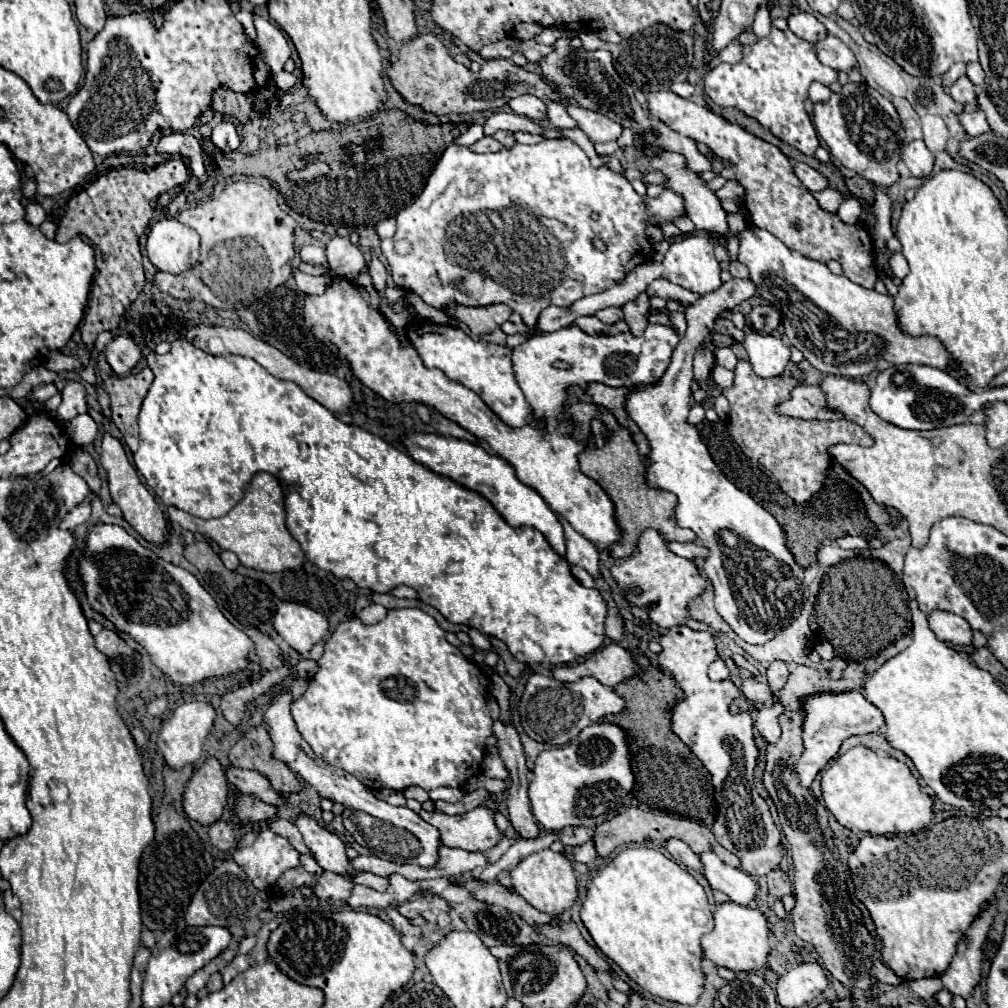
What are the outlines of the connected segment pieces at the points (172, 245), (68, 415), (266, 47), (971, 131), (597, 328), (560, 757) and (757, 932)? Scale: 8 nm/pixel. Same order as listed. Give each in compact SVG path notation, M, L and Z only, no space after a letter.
M175 218L149 226L147 256L151 264L169 274L181 274L199 262L199 234Z
M69 382L69 384L63 388L61 396L63 396L63 402L61 402L61 406L57 408L57 416L59 416L63 422L69 422L69 420L73 420L75 416L87 412L85 388L83 388L79 382Z
M255 16L255 30L257 30L257 48L261 50L261 54L265 56L265 62L269 64L271 72L277 74L283 70L285 62L291 58L291 46L285 38L285 34L281 32L279 26L275 26L273 22Z
M963 110L963 112L957 114L957 118L959 118L961 126L965 128L965 132L967 132L969 136L979 136L979 134L991 130L989 124L987 124L987 120L985 120L985 114L983 114L981 110L975 112L975 114L969 114L969 112Z
M595 316L577 318L575 324L577 324L581 330L585 330L587 334L599 334L599 332L605 332L605 334L607 334L607 332L609 332L609 326L603 324L603 322L599 322Z
M597 722L587 726L569 744L545 750L537 756L533 780L529 782L531 812L547 832L561 832L569 826L595 828L631 806L633 782L623 728Z
M725 902L715 906L713 918L715 928L701 938L705 960L711 960L715 966L723 966L733 972L763 972L769 966L769 922L763 912L739 906L735 902Z

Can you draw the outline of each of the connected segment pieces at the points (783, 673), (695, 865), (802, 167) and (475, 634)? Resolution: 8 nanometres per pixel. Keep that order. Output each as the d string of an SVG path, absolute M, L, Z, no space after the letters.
M773 662L773 664L767 668L767 682L769 682L771 692L775 692L775 694L777 694L777 692L785 686L787 676L789 676L787 666L785 666L783 662Z
M671 838L665 842L665 850L671 854L671 858L681 864L681 866L687 866L687 868L693 868L693 870L701 870L701 862L699 862L699 856L683 842L683 840L677 840L677 838Z
M795 164L793 170L795 170L797 178L801 180L801 184L803 184L811 194L815 194L815 192L827 188L827 180L825 180L817 170L809 168L807 164Z
M471 628L471 630L469 630L469 638L471 638L471 644L473 644L477 650L481 650L481 652L487 652L487 650L491 650L489 638L487 638L485 634L481 634L479 630Z

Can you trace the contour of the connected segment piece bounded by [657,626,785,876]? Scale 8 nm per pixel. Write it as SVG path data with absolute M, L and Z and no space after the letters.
M673 626L665 636L659 636L659 644L663 646L663 652L657 656L657 664L671 672L685 694L671 710L671 730L691 748L711 774L717 804L711 832L723 848L741 860L741 868L747 874L765 876L781 862L785 848L781 846L781 832L771 818L769 806L757 794L753 782L759 758L753 738L753 718L749 712L739 712L737 716L729 712L729 704L741 696L741 690L731 680L709 680L707 668L719 658L709 632L693 632L687 626Z

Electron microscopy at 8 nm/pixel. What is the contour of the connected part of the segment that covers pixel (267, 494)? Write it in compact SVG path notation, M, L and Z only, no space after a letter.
M255 474L249 486L245 488L243 498L233 506L231 512L227 512L221 518L201 520L173 506L167 508L167 514L171 524L177 524L189 532L199 532L211 542L215 542L221 550L235 552L239 562L247 568L263 570L263 572L281 572L281 570L299 568L305 562L301 546L293 540L289 530L285 528L283 490L273 474Z

